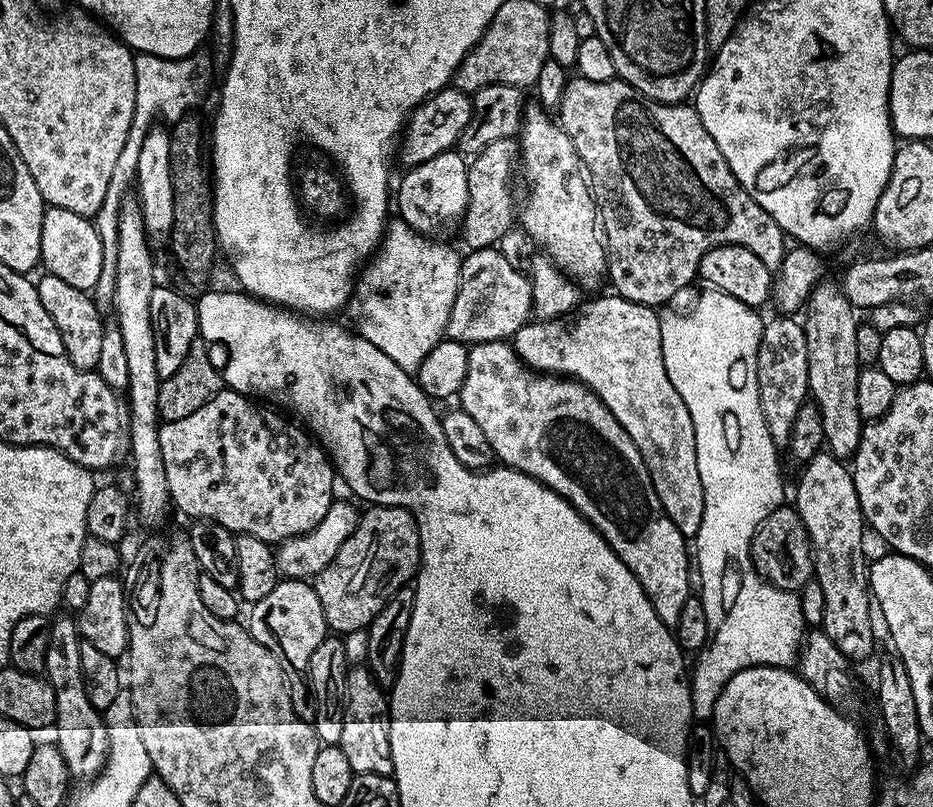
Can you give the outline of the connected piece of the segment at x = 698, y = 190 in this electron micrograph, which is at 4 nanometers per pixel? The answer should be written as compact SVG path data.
M576 74L560 96L559 112L559 123L574 142L596 203L608 250L607 279L616 287L615 295L630 302L661 306L697 279L702 254L714 246L742 246L773 270L784 261L784 231L740 185L691 103L659 104L646 100L619 78L595 84Z

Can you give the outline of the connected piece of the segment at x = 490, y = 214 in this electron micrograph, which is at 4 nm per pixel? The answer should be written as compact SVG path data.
M515 139L511 140L499 140L498 142L490 142L490 146L486 146L486 150L482 150L480 155L471 157L469 166L468 166L468 205L464 211L464 218L460 221L458 225L458 233L464 239L465 249L471 251L482 250L483 248L495 248L500 244L499 240L511 230L512 224L514 228L514 221L518 216L518 204L517 201L512 201L512 171L515 173L518 168L518 144Z

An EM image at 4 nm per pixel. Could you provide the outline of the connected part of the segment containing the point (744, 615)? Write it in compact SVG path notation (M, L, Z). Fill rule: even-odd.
M704 290L704 293L696 300L696 305L685 316L660 316L660 333L662 334L662 358L666 366L666 374L670 382L674 382L674 390L686 402L686 410L690 410L690 418L694 422L694 438L696 439L696 453L698 454L698 478L702 478L702 494L706 498L706 506L702 510L702 526L694 537L694 568L700 571L700 589L698 595L700 601L706 606L706 618L712 622L716 620L716 604L724 604L720 612L720 621L715 621L714 631L710 636L710 643L695 657L696 669L690 672L690 706L696 704L696 712L700 716L712 715L712 705L716 703L718 694L726 686L726 682L732 676L734 665L732 660L738 662L740 668L757 668L760 664L768 664L771 668L786 668L795 665L798 660L798 649L806 635L806 625L800 609L800 598L795 592L787 592L776 588L768 583L764 577L756 572L752 564L752 539L758 530L758 526L768 517L775 508L781 507L784 500L784 480L780 477L780 460L776 457L778 445L772 441L772 435L768 429L762 408L759 405L758 378L756 377L756 355L760 349L760 339L764 333L765 321L760 320L761 313L742 302L738 298L730 298L730 294L715 290Z

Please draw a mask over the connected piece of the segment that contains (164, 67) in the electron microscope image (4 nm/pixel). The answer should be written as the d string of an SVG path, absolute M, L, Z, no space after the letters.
M198 50L189 56L180 59L158 58L157 55L137 53L134 62L135 74L135 106L134 118L131 119L130 132L127 134L126 143L118 161L114 165L113 177L110 178L109 189L106 190L105 201L98 210L98 214L92 218L99 238L102 240L102 271L98 276L92 297L96 307L106 310L113 305L113 294L117 284L117 260L118 260L118 218L121 214L121 206L127 197L127 190L135 183L138 166L139 151L149 130L159 121L158 116L173 124L187 115L206 96L211 84L214 68L211 58Z

